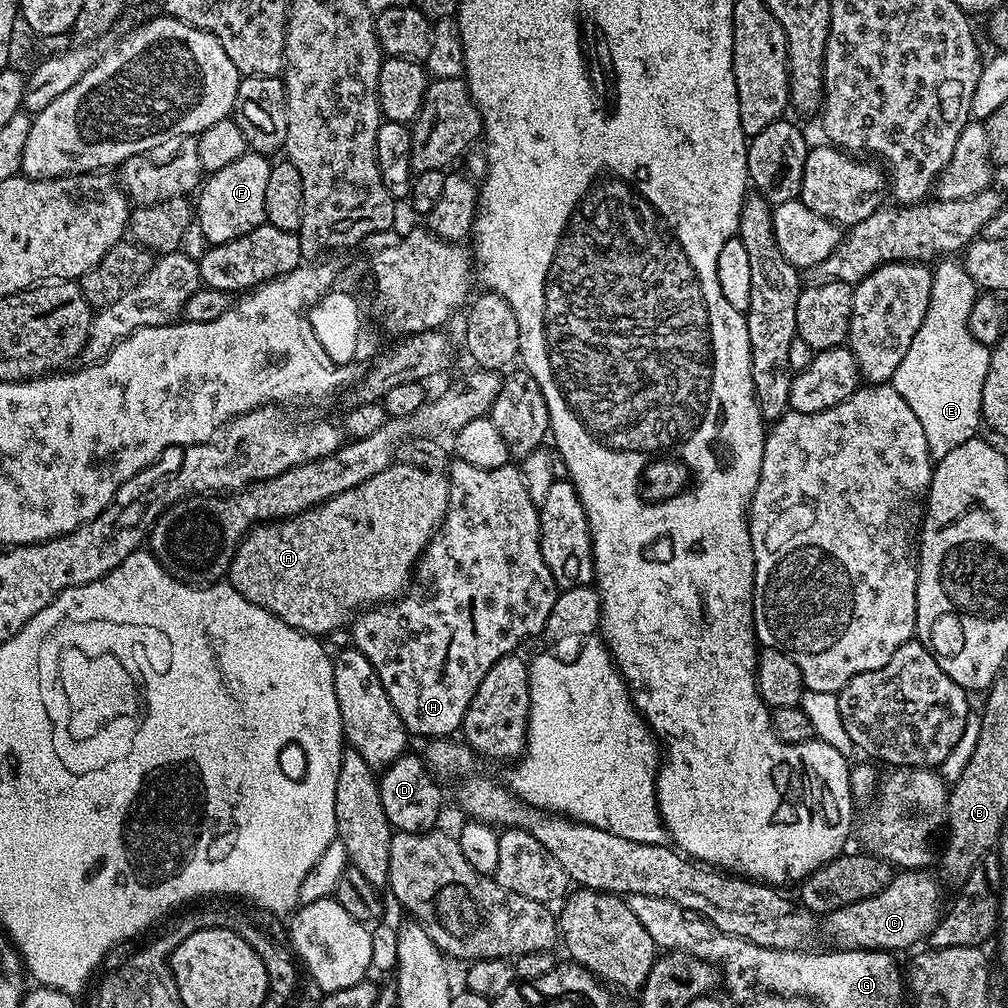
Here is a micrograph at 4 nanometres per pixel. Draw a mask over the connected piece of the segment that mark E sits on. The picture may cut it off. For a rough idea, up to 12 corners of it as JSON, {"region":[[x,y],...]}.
{"region":[[941,259],[890,381],[933,461],[982,428],[977,286]]}

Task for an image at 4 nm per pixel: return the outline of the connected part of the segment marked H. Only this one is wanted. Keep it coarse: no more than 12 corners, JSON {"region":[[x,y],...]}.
{"region":[[453,459],[446,514],[351,643],[448,738],[558,591],[519,467]]}

